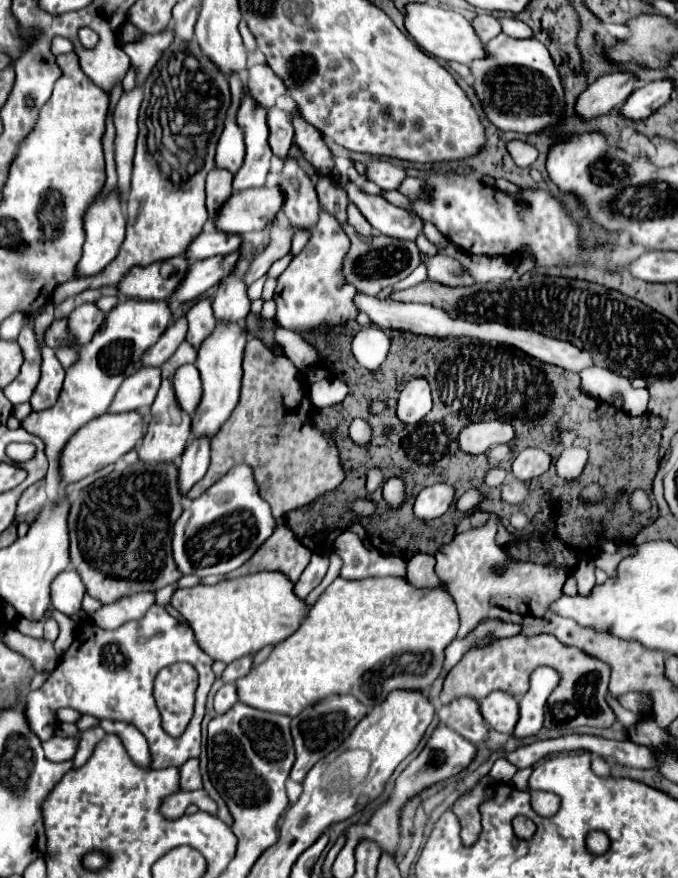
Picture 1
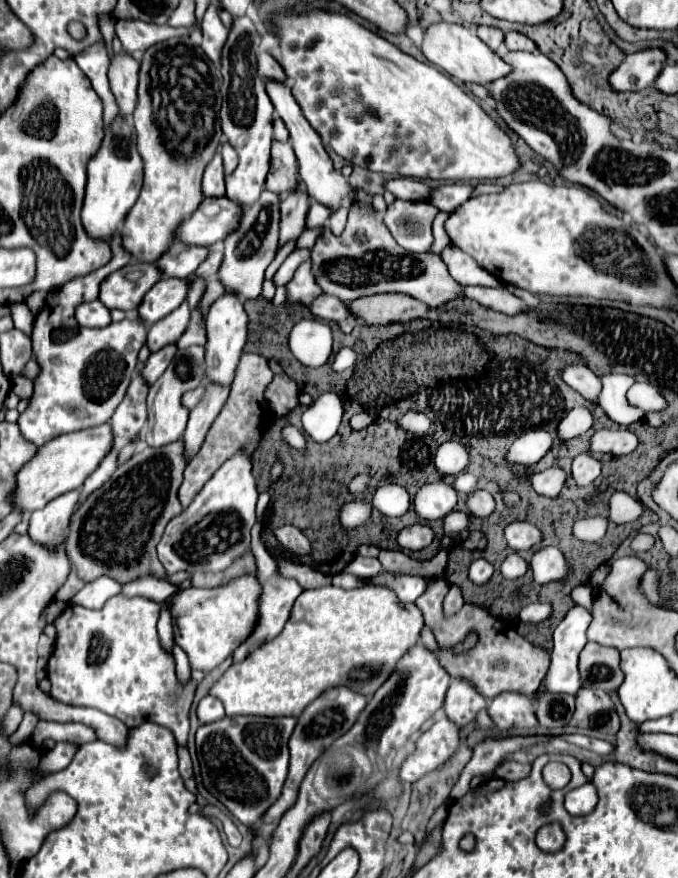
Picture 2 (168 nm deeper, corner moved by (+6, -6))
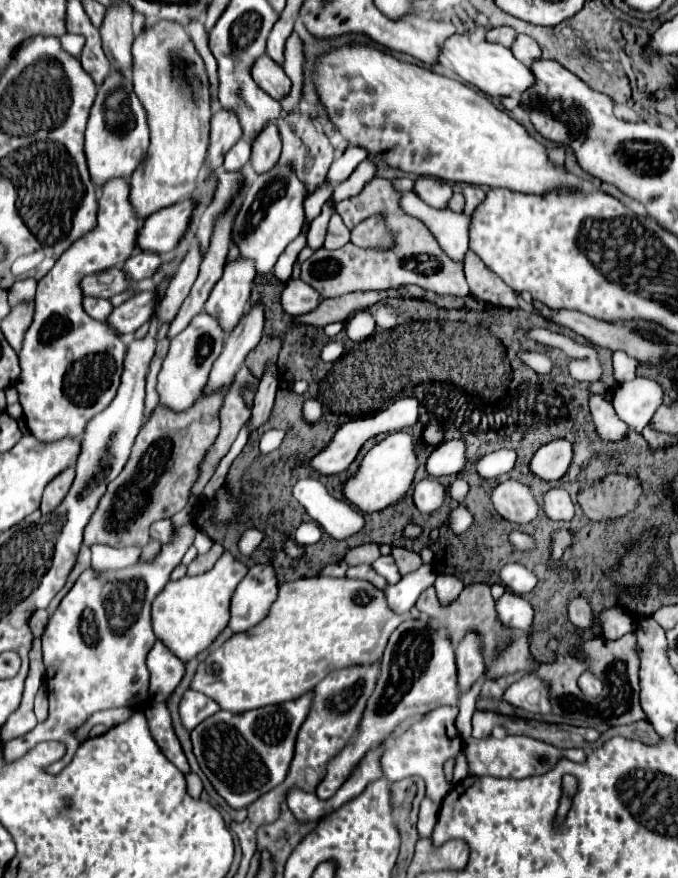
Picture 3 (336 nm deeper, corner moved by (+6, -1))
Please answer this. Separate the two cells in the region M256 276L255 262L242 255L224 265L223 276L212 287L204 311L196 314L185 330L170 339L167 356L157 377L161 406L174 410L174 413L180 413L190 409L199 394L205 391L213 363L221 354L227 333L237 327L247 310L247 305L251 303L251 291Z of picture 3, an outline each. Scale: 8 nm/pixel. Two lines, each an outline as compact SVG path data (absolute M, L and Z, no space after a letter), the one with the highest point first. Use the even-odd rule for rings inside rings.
M240 255L224 265L223 276L212 287L204 311L218 320L225 333L237 327L251 303L256 276L255 262Z
M202 311L190 320L185 330L170 339L167 356L157 377L157 392L161 406L174 410L174 413L180 413L193 406L199 394L205 391L213 363L221 354L225 337L227 333L219 326L218 320Z

